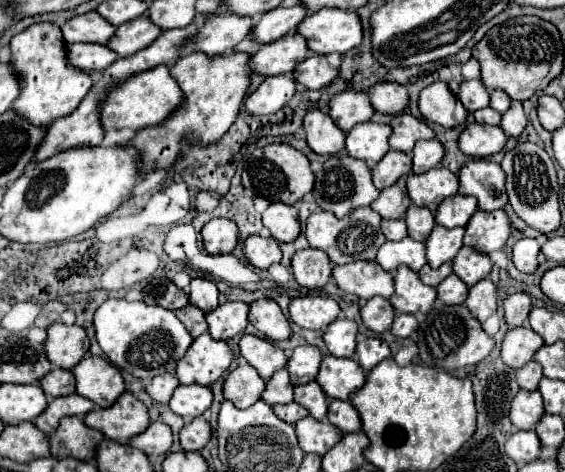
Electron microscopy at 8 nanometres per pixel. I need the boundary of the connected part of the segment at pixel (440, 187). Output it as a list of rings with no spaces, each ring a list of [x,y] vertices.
[[[432,168],[424,174],[410,174],[406,188],[416,206],[424,206],[434,212],[444,198],[458,192],[458,176],[448,168]]]

